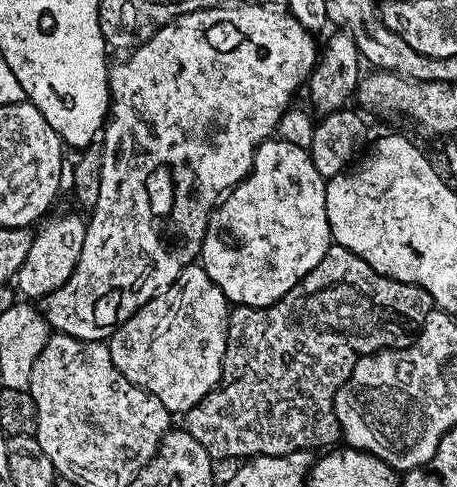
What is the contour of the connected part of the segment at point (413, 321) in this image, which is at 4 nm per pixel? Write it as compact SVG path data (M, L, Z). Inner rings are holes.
M332 244L328 248L324 260L320 260L320 264L316 264L316 268L312 268L312 272L308 272L308 276L300 279L279 302L274 302L271 306L235 305L229 311L226 323L226 351L222 361L222 375L214 389L206 393L191 410L185 411L184 429L192 436L196 436L196 440L200 440L200 444L204 444L204 448L210 453L210 457L215 460L221 460L221 458L249 460L262 456L280 456L282 458L286 454L297 455L297 450L319 449L318 451L321 451L323 448L333 447L337 443L334 441L339 441L340 438L338 421L334 411L336 392L346 383L348 376L356 368L356 364L361 358L373 356L383 350L396 350L409 346L414 341L418 331L422 329L422 323L425 322L431 309L432 303L428 292L424 292L418 286L413 286L407 282L398 282L394 278L384 276L373 270L363 258L356 256L348 248Z

